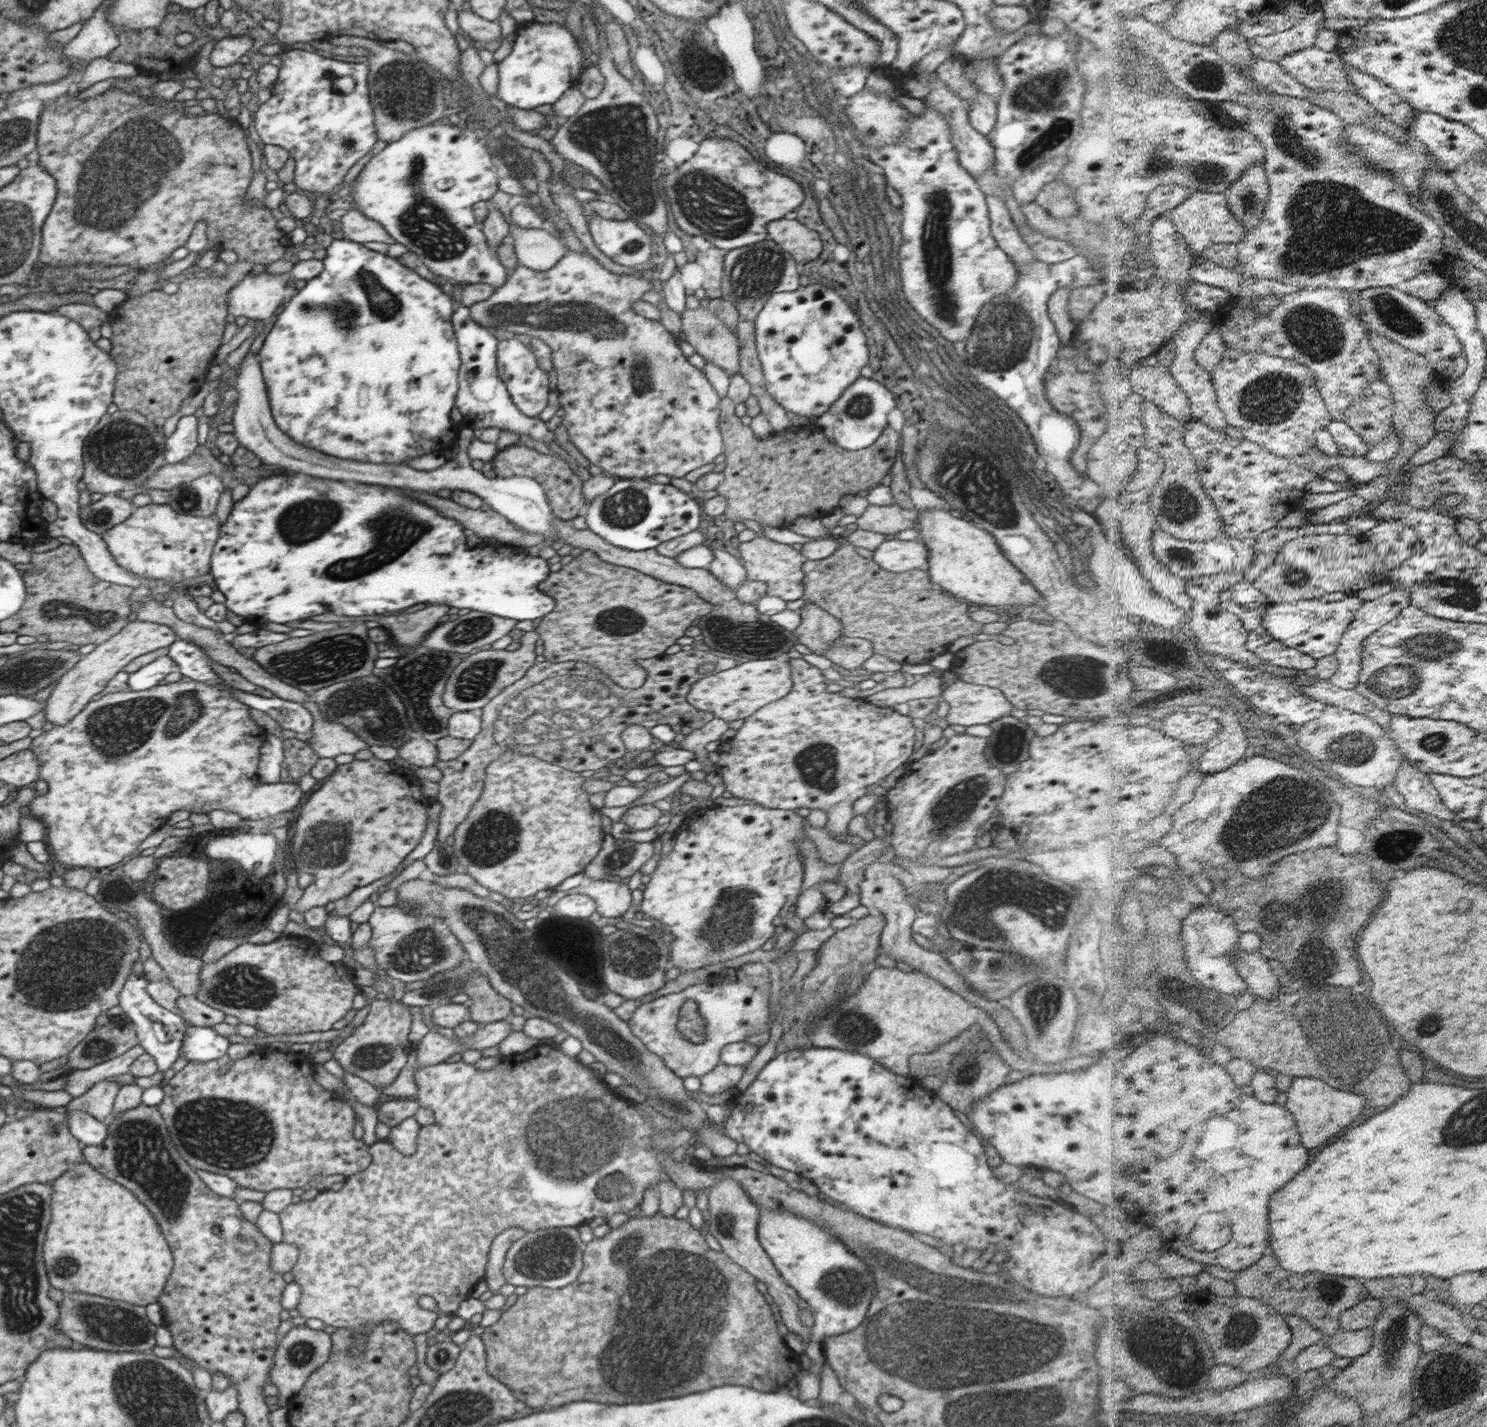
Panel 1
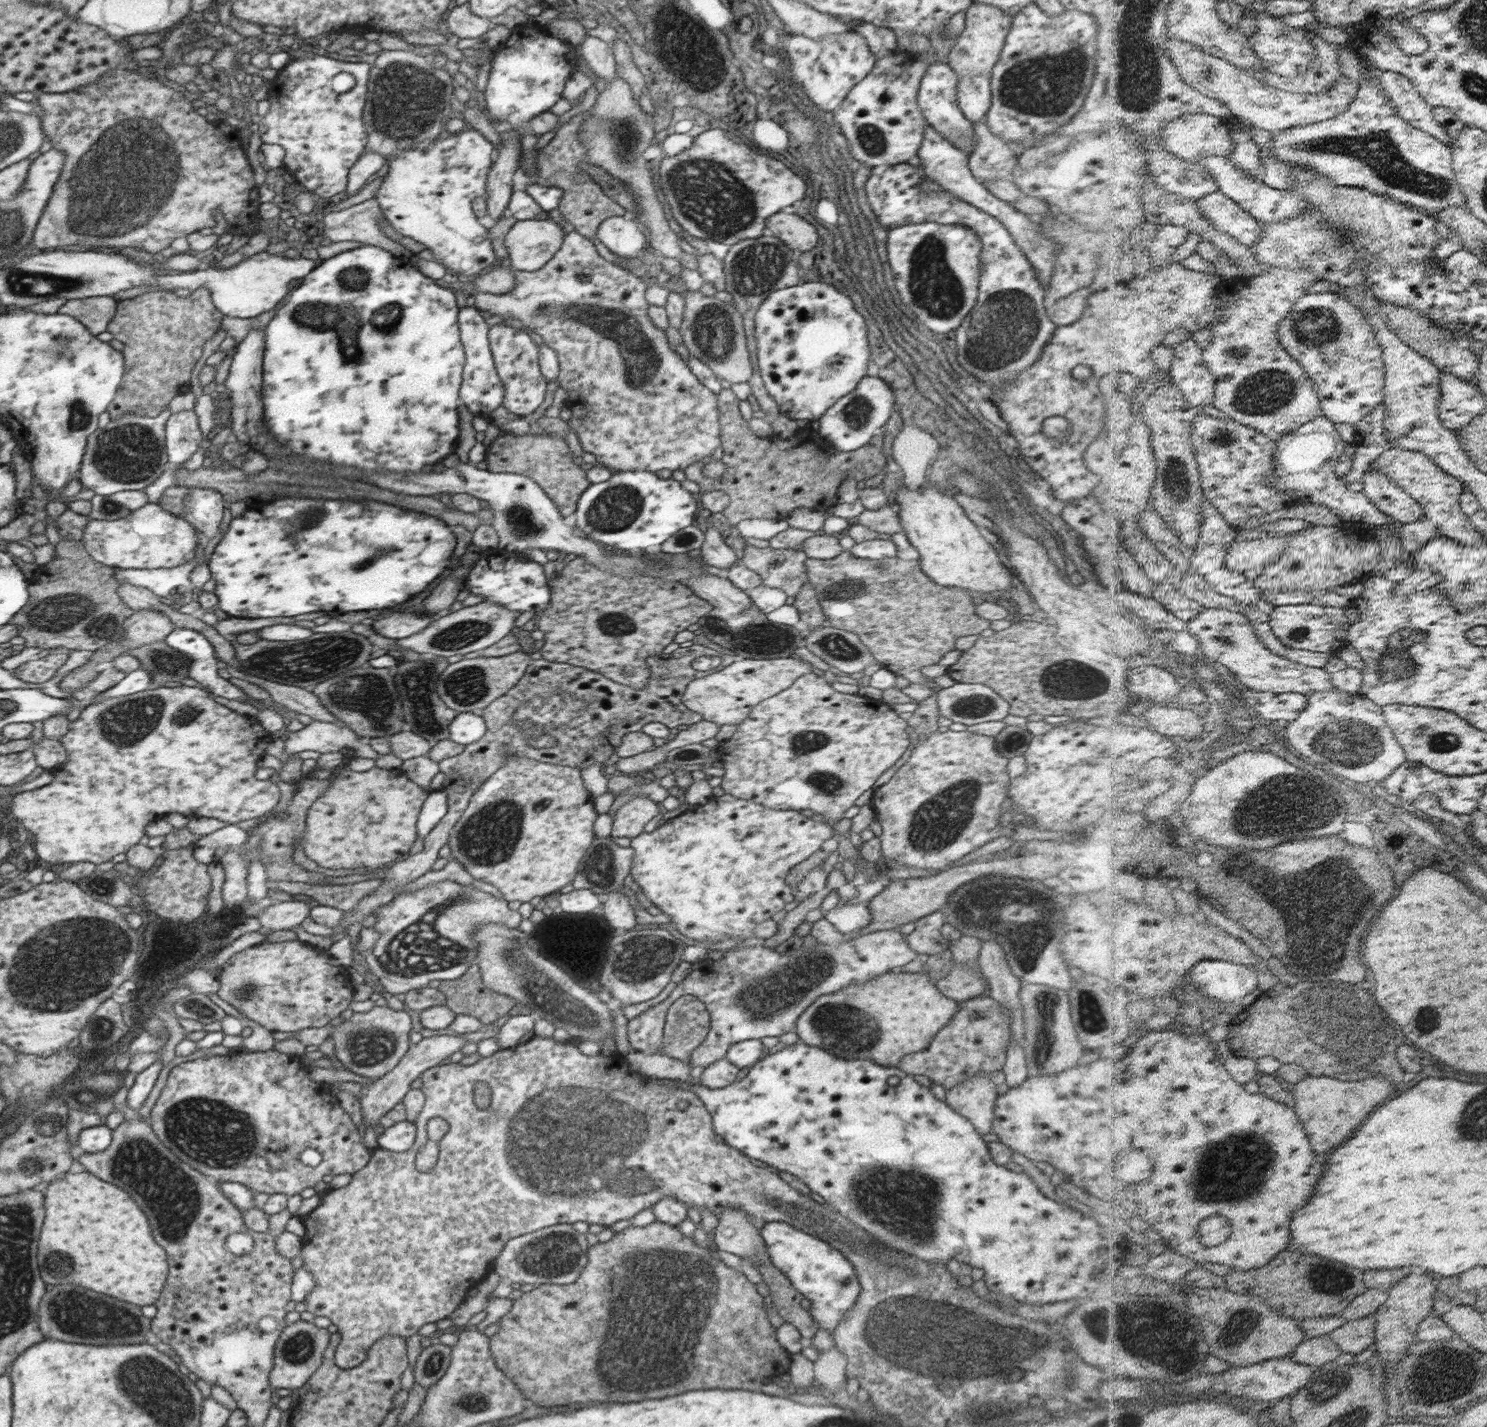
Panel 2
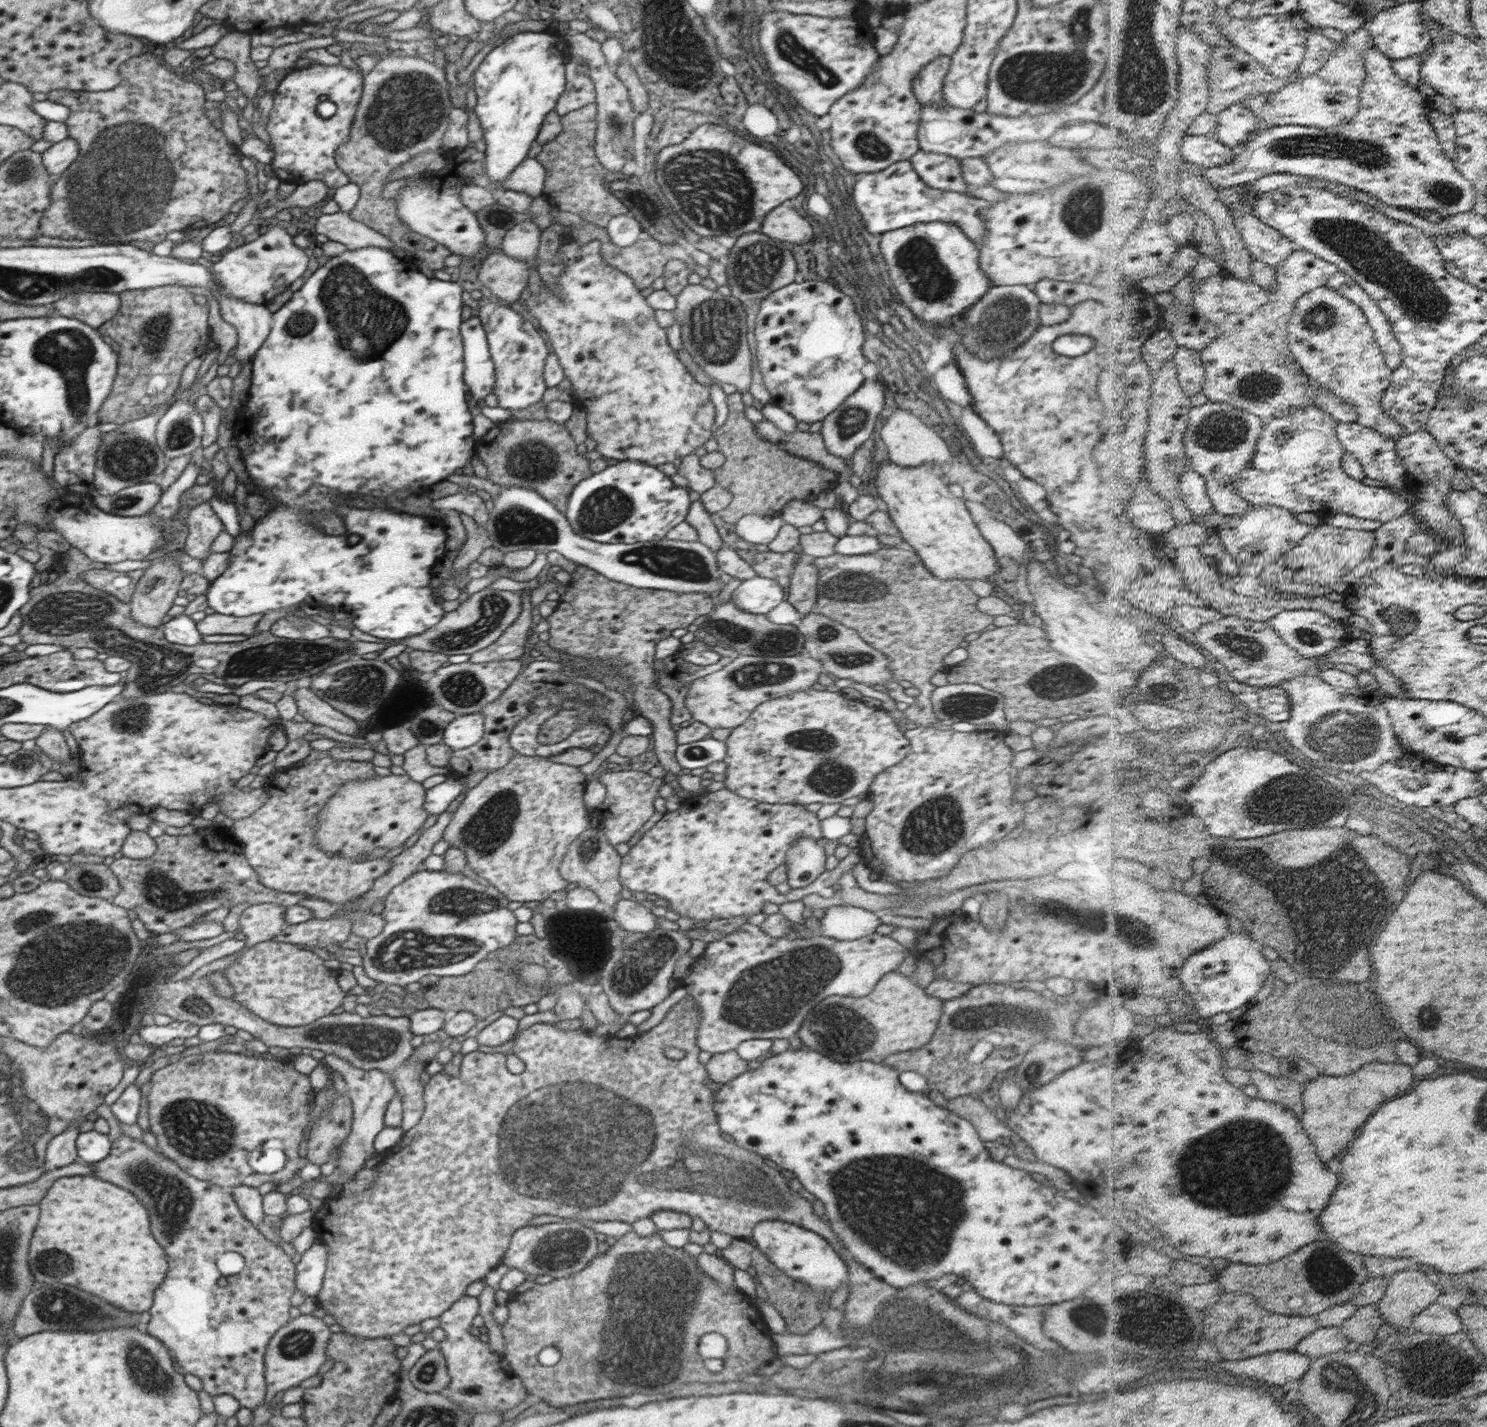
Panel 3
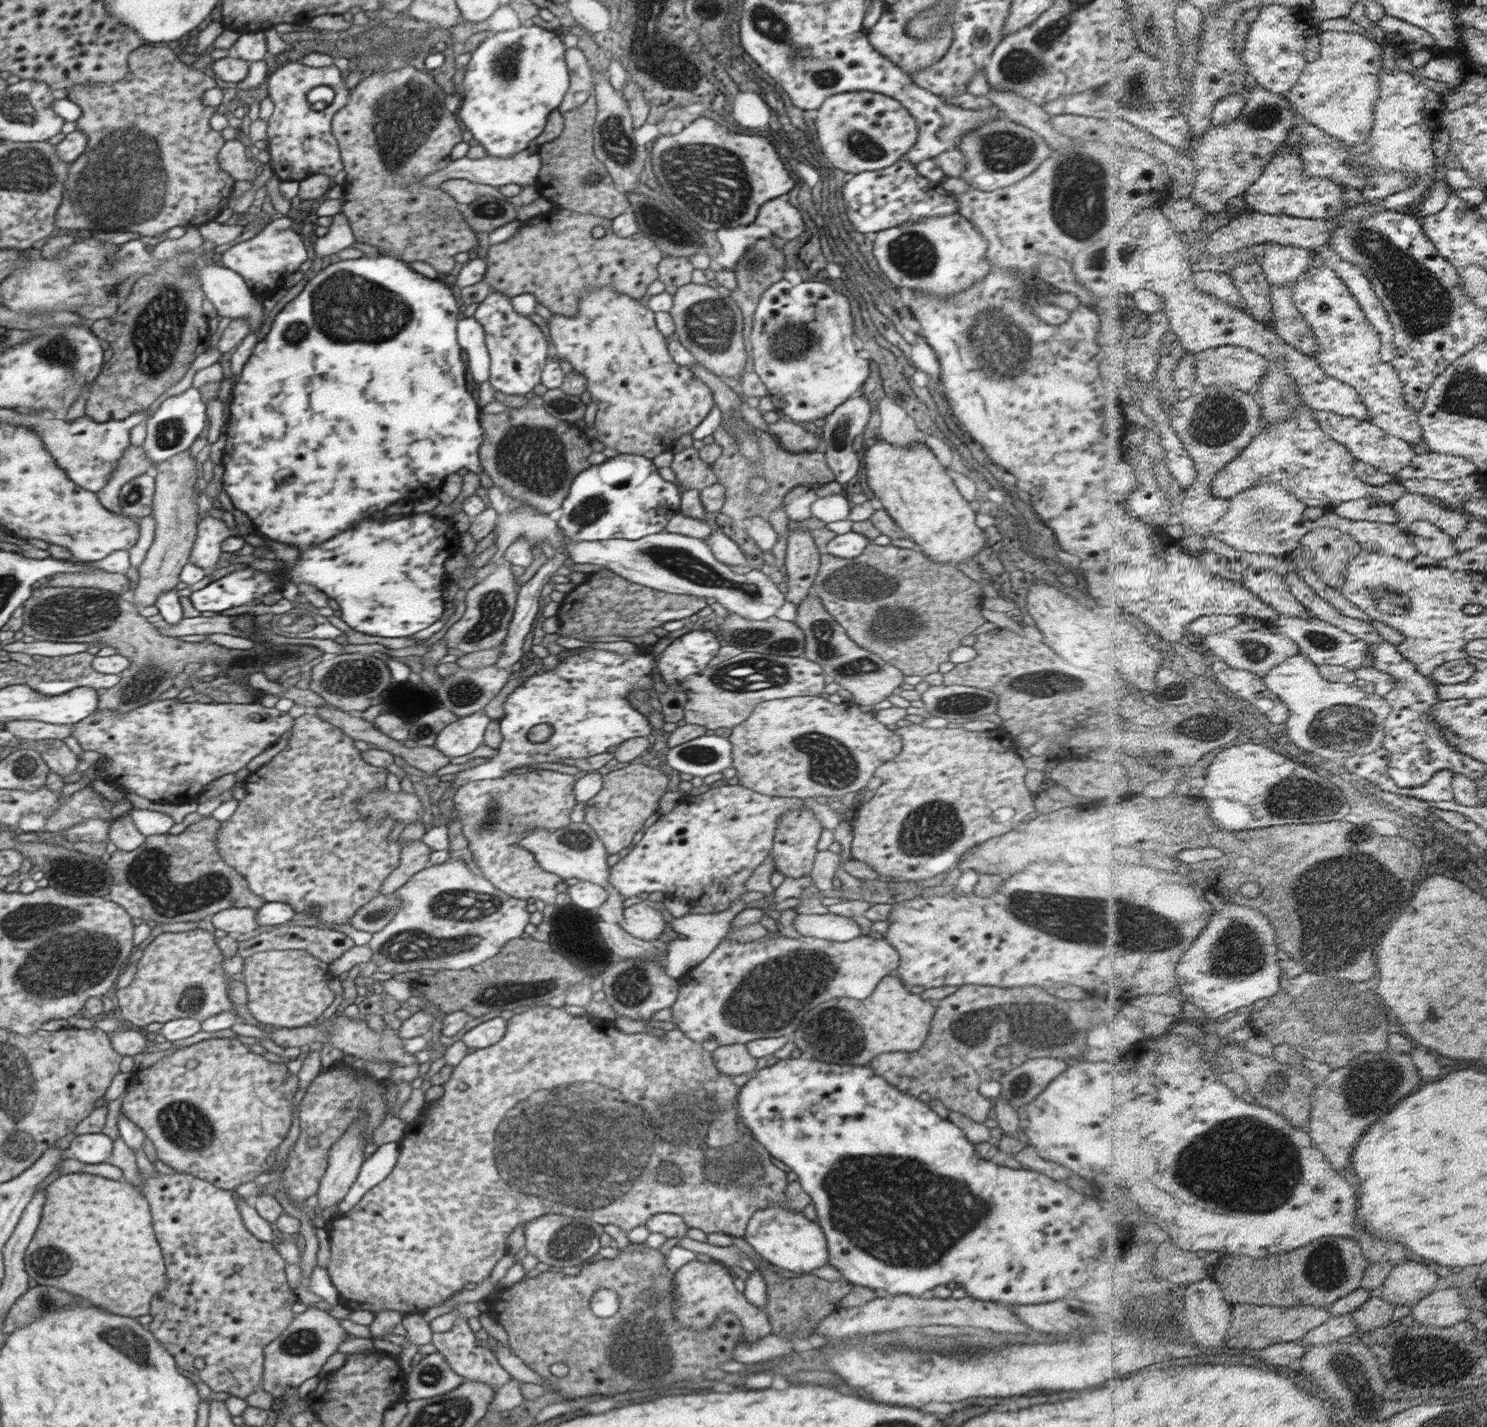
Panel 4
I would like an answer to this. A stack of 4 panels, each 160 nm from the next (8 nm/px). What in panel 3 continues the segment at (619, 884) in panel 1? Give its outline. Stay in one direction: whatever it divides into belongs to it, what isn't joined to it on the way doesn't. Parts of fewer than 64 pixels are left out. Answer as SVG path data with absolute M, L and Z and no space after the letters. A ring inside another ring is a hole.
M633 898L616 902L612 919L629 933L647 933L656 928L656 919L650 912L650 906L643 906Z

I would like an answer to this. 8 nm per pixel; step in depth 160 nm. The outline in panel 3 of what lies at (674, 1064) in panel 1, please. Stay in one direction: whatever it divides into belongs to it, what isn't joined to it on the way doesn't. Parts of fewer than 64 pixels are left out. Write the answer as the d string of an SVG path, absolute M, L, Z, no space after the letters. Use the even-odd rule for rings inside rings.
M744 922L726 937L707 943L706 950L693 962L691 973L682 977L682 984L674 989L661 1004L651 1008L650 1017L637 1026L637 1034L650 1032L670 1009L676 1009L685 997L690 996L701 1012L697 1030L699 1049L710 1054L735 1050L746 1040L788 1038L799 1031L806 1015L822 1000L832 996L866 996L887 972L894 971L904 960L907 948L890 935L876 932L858 940L838 940L812 936L808 939L787 939L768 936L760 926Z

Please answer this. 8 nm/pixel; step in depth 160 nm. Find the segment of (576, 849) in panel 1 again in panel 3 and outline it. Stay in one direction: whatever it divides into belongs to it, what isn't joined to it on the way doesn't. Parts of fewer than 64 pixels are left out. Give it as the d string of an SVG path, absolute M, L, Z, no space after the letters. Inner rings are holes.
M516 756L516 760L512 760L512 762L503 768L496 769L492 774L488 774L480 784L474 786L474 788L466 793L462 804L456 808L456 811L452 812L453 817L444 831L443 838L451 848L462 850L468 866L478 878L480 877L482 881L488 880L494 888L499 890L500 894L506 896L508 902L534 902L534 900L538 900L546 903L548 896L551 896L553 892L564 890L568 886L569 882L558 873L558 867L564 861L564 855L568 853L569 846L574 841L580 841L583 837L591 833L589 814L592 811L587 808L584 798L582 798L587 782L587 776L582 774L579 768L575 768L574 766L556 764L556 762L546 760L546 757Z

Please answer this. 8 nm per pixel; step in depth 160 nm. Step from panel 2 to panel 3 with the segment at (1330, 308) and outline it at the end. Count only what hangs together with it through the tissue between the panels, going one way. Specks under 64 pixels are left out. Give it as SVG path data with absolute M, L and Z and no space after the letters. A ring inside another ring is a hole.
M1320 287L1298 303L1289 324L1289 341L1295 358L1322 387L1349 400L1358 411L1358 421L1390 437L1405 434L1405 424L1385 409L1385 394L1393 386L1393 369L1385 357L1377 332L1364 310L1337 289Z

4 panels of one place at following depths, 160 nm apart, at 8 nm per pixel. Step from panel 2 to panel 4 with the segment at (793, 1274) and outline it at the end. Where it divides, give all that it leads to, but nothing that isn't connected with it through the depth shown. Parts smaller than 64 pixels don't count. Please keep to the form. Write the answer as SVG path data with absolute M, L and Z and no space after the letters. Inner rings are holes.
M758 1209L748 1221L743 1238L762 1259L790 1272L812 1272L829 1262L827 1240L818 1221L807 1220L793 1209Z

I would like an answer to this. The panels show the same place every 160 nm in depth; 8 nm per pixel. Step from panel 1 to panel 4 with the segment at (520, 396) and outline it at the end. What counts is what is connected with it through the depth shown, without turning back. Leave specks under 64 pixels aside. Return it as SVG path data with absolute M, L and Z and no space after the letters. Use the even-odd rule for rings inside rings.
M492 289L486 299L478 304L474 318L485 330L485 343L491 358L489 381L492 389L502 394L524 395L541 384L541 375L549 357L548 341L538 325L514 311L511 298L506 293Z

